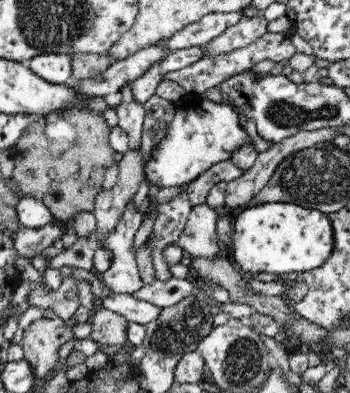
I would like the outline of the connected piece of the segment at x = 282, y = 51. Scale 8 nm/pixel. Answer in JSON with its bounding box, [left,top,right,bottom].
[164,31,298,96]

